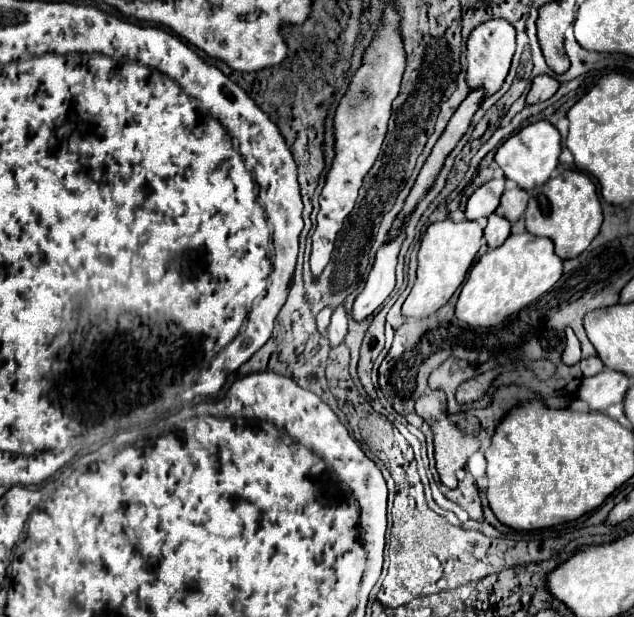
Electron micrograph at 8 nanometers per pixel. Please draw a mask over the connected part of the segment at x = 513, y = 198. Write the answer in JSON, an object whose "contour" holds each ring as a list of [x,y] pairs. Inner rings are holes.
{"contour":[[[507,180],[507,188],[501,196],[501,202],[499,202],[499,208],[495,210],[495,214],[507,218],[509,222],[515,222],[525,212],[527,202],[529,202],[529,194],[525,190],[521,190],[515,182]]]}

